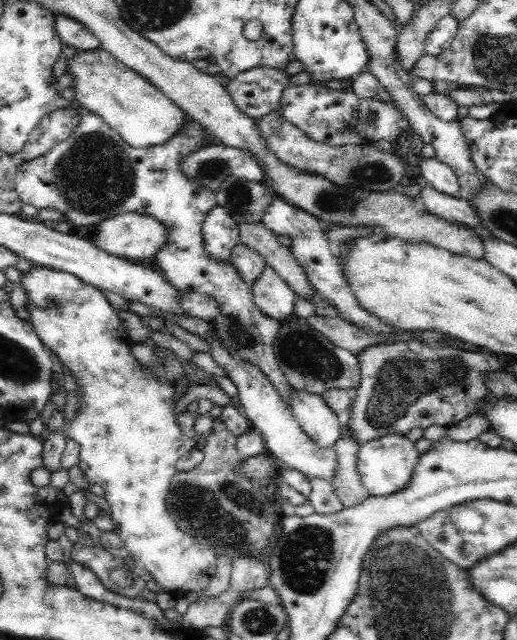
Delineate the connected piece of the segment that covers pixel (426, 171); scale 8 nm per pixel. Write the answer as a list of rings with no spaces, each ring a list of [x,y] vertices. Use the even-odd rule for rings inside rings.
[[[434,157],[422,158],[420,165],[426,185],[447,195],[459,197],[461,188],[457,174],[446,163],[441,163]]]

